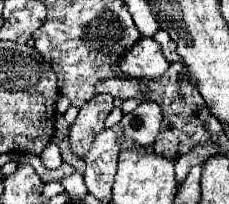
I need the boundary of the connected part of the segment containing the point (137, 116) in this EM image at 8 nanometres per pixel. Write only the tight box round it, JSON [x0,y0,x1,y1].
[121,103,163,145]

